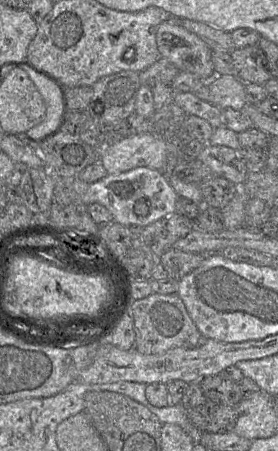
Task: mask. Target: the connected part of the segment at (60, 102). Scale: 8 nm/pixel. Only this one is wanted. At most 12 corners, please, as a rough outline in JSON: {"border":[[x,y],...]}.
{"border":[[23,67],[46,105],[43,121],[26,133],[40,137],[56,128],[65,103],[64,88]]}

